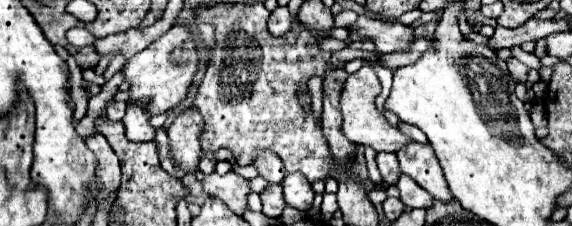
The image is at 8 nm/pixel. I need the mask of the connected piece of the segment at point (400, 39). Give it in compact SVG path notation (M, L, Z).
M358 16L358 22L350 28L350 40L366 40L372 38L376 50L380 54L390 52L408 52L412 42L416 40L414 28L404 24L386 24L378 18Z

